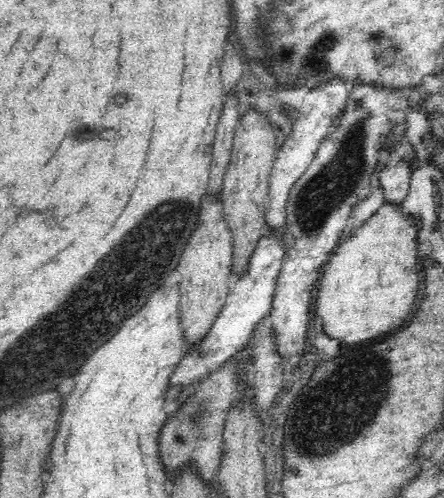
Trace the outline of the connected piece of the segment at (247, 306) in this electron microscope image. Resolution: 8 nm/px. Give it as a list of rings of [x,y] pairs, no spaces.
[[[263,236],[258,243],[250,261],[249,271],[245,278],[234,282],[230,296],[227,296],[226,304],[222,307],[216,322],[210,329],[201,347],[185,354],[181,364],[178,364],[173,379],[170,380],[169,400],[174,401],[176,393],[187,382],[200,380],[206,376],[208,370],[215,365],[226,363],[230,358],[236,356],[242,350],[247,350],[251,340],[252,330],[264,316],[271,314],[273,296],[276,288],[276,276],[278,276],[280,260],[282,260],[282,242],[280,236]]]

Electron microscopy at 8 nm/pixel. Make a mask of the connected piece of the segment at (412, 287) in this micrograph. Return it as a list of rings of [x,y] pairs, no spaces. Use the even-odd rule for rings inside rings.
[[[416,155],[407,156],[394,166],[382,165],[380,182],[385,200],[344,242],[333,251],[322,270],[316,312],[322,316],[330,336],[352,344],[378,338],[398,328],[410,316],[418,296],[418,234],[422,230],[419,214],[403,212],[401,201],[409,191],[412,171],[417,167]]]

